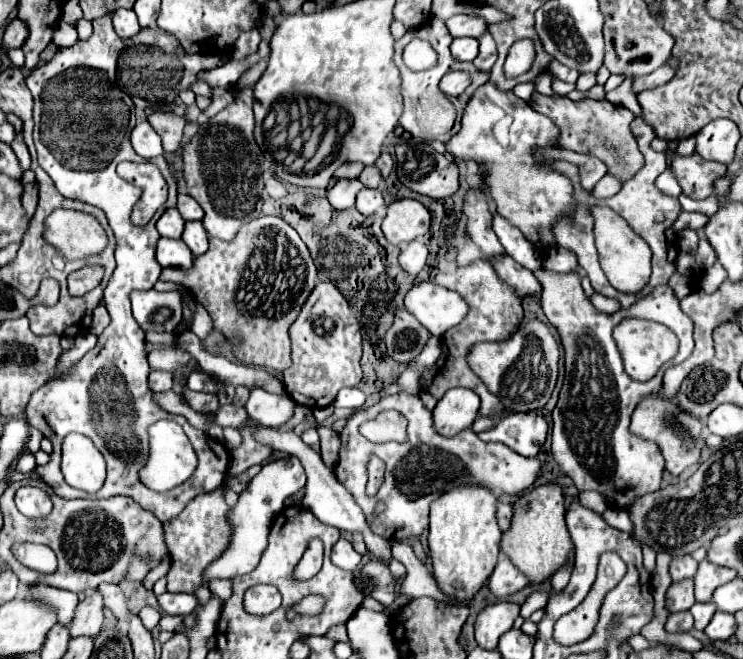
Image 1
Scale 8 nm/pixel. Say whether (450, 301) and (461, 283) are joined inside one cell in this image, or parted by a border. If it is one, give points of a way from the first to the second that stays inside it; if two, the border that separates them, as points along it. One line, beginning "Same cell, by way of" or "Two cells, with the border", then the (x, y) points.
Two cells, with the border (433, 277), (439, 286), (457, 292), (468, 304), (467, 317), (454, 328), (449, 328), (440, 339)

